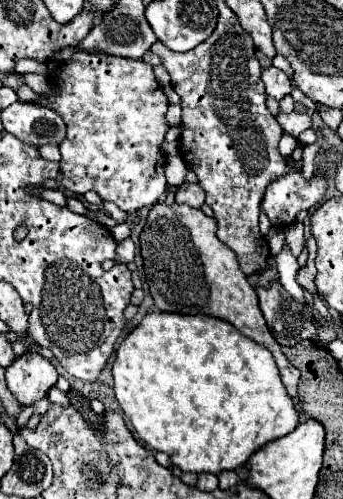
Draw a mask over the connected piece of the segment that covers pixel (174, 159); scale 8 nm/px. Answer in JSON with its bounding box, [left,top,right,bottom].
[165,156,187,186]

